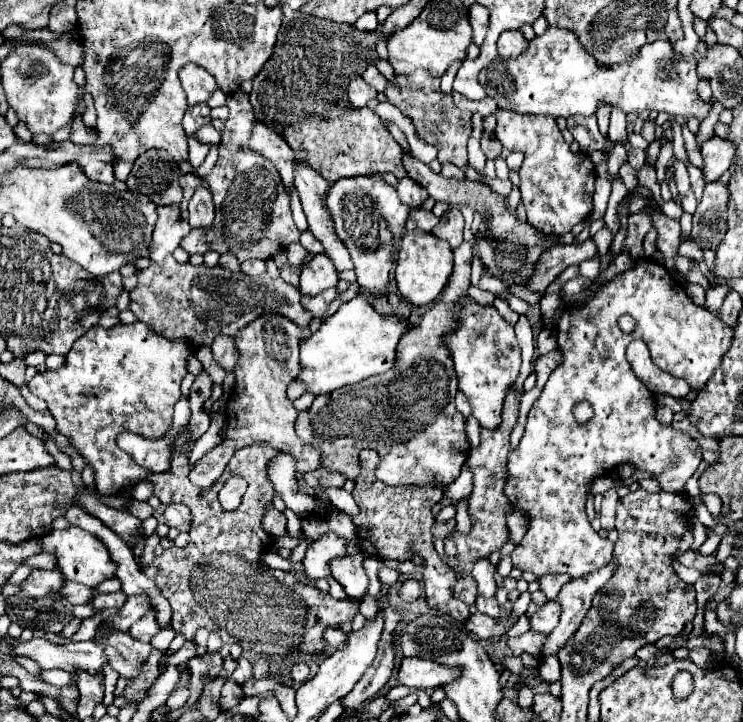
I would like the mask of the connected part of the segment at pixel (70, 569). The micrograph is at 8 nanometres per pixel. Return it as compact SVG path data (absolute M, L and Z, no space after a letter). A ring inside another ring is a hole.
M72 526L68 530L52 530L50 534L46 534L42 538L42 546L46 548L46 552L56 554L58 568L70 582L78 582L78 584L94 588L100 582L104 582L116 574L116 564L112 562L108 548L98 538L94 538L90 532L86 532L82 528Z

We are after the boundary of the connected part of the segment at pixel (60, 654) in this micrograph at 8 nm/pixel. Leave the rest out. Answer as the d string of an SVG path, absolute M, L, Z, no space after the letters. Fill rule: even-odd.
M32 638L30 642L20 642L12 646L18 654L24 654L32 658L40 668L60 668L66 672L84 670L88 674L102 674L104 666L108 664L106 652L94 644L88 642L70 642L66 646L56 646L44 638Z

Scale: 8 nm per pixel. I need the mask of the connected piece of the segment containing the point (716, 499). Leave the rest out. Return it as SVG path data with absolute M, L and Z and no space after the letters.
M700 494L701 499L705 506L707 507L708 511L711 515L716 519L720 516L720 512L722 509L722 500L719 496L715 494Z

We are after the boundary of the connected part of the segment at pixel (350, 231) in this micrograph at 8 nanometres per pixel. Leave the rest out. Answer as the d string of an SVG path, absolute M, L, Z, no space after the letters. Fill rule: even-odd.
M378 176L342 178L326 192L324 208L330 212L334 230L354 260L360 288L366 294L384 292L388 286L390 268L398 256L400 240L404 236L404 224L410 214L410 208L400 202L396 188Z

